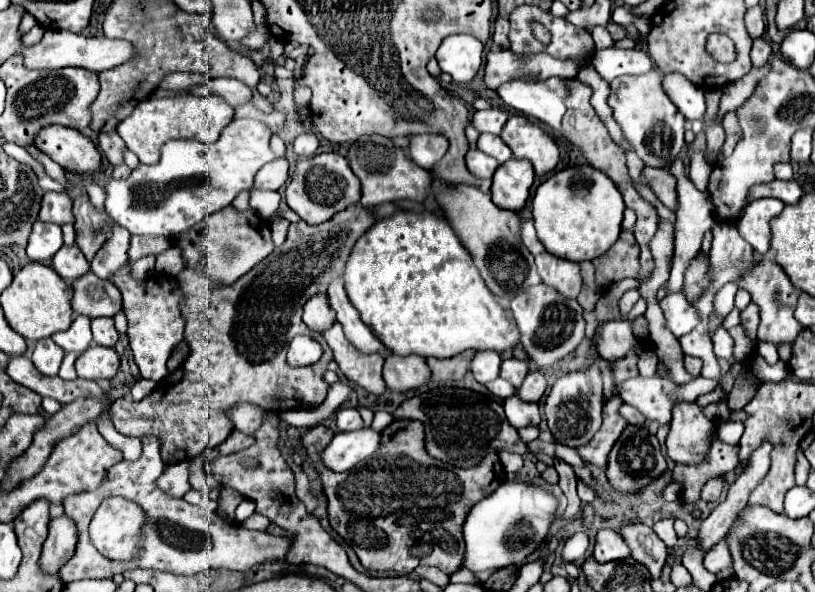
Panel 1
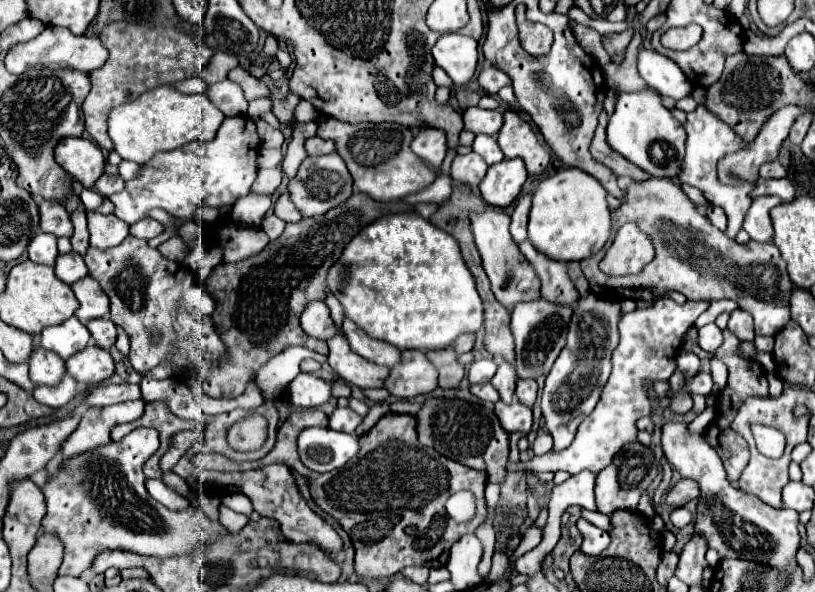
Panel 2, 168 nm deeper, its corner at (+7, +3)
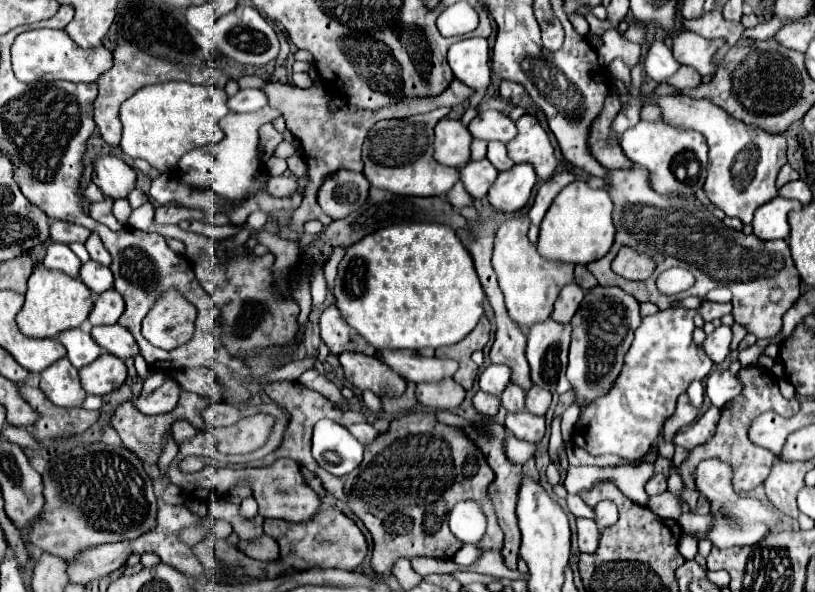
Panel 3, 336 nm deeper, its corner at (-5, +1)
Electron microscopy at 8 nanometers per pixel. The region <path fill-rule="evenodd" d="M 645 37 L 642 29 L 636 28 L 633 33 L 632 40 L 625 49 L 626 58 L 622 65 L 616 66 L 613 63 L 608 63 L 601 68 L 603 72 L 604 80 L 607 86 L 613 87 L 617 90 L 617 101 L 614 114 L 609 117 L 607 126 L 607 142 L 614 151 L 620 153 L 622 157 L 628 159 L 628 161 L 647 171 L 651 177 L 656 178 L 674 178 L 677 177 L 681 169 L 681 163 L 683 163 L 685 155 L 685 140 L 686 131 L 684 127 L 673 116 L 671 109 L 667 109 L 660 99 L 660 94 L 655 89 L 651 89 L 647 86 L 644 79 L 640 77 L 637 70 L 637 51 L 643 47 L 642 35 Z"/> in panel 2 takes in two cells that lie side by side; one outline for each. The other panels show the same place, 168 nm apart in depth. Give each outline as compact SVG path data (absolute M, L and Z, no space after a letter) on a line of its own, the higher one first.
M636 28L628 48L625 49L626 58L622 65L616 66L610 62L601 68L607 86L627 92L641 91L647 87L646 82L640 77L637 70L637 51L644 45L640 30L645 37L642 29Z
M649 86L641 91L617 90L614 114L609 117L607 142L614 151L647 171L651 177L674 178L681 169L685 155L686 131L667 109L660 94Z

